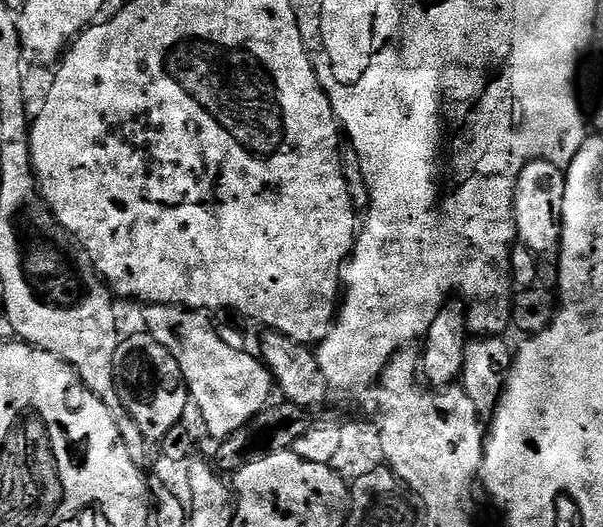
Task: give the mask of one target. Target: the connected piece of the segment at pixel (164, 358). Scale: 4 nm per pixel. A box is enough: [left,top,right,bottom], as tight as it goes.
[113,334,190,441]

